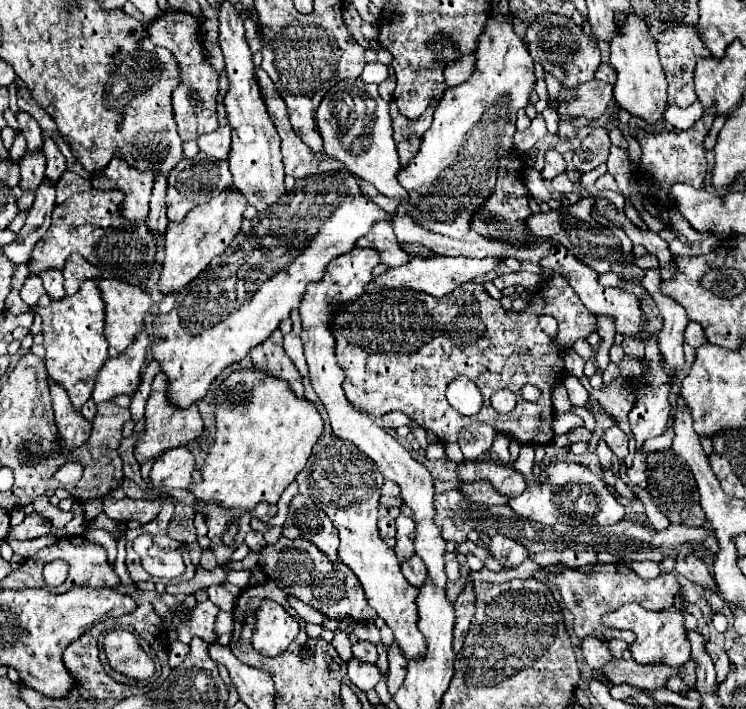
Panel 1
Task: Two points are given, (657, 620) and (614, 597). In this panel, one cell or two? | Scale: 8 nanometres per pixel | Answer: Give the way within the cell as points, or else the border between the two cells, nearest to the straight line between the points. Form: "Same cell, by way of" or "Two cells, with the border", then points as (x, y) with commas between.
Two cells, with the border (605, 615), (606, 613), (612, 613), (612, 611), (629, 602), (636, 602), (649, 611), (664, 611), (664, 609), (668, 609), (671, 606)

